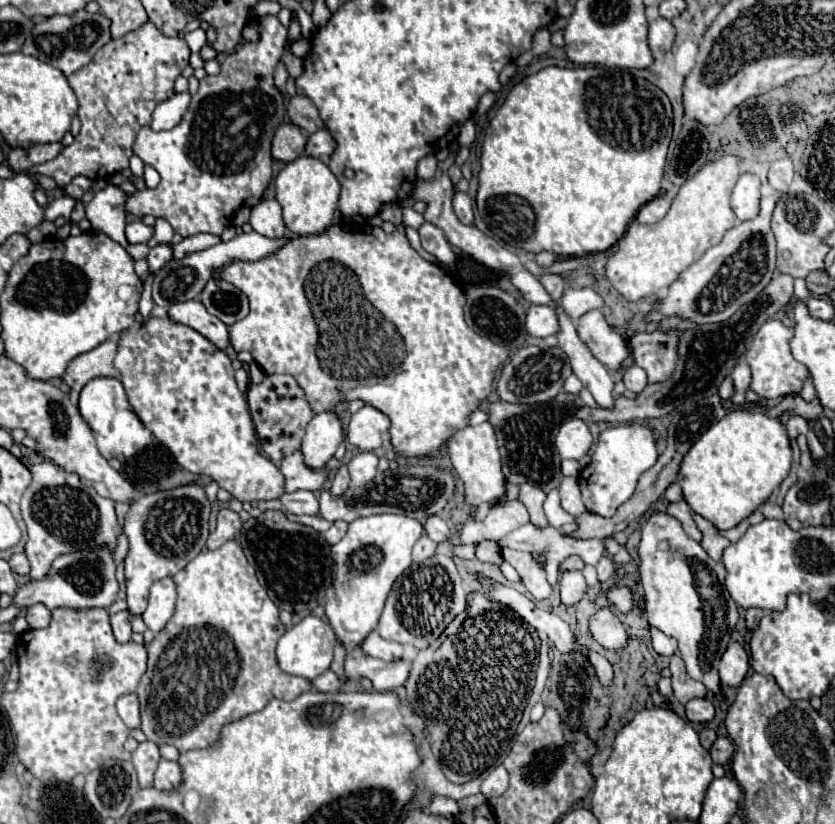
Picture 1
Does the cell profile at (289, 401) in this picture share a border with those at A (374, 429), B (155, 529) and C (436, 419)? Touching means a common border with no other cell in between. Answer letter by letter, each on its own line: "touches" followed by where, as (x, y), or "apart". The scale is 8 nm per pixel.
A: apart
B: apart
C: touches (299, 386)

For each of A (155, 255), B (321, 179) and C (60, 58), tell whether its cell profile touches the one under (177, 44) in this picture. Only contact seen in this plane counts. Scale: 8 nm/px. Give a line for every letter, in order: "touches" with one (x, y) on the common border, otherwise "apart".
A: apart
B: apart
C: touches (90, 60)

